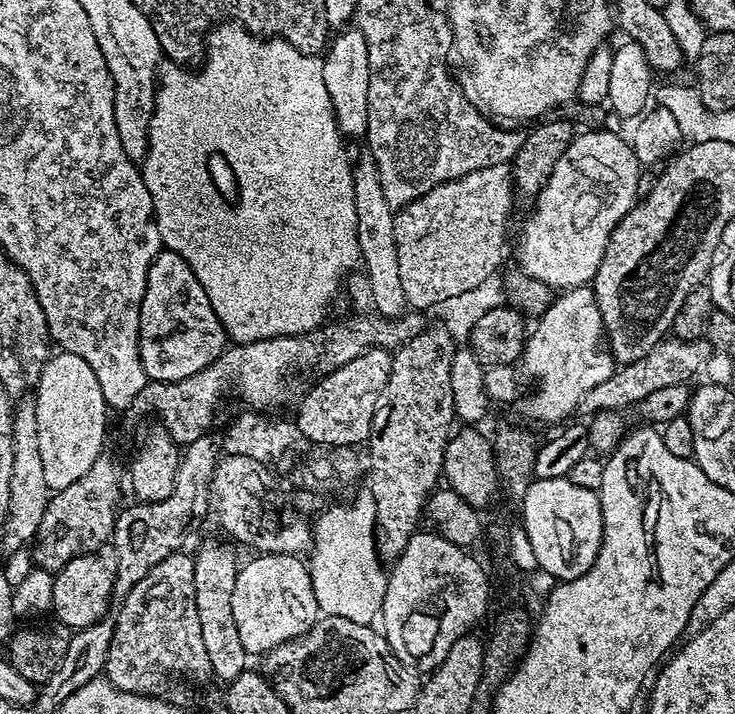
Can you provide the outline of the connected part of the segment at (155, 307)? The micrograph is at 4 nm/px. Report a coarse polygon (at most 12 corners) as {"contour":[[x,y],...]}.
{"contour":[[178,254],[148,268],[140,357],[149,381],[181,380],[229,343]]}

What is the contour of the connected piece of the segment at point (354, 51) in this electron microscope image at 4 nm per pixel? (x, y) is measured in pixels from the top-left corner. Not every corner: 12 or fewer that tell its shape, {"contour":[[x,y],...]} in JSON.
{"contour":[[348,26],[327,45],[326,92],[340,135],[368,130],[370,54]]}

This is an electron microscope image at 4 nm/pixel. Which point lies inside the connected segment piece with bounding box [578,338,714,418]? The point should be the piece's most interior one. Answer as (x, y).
(670, 363)

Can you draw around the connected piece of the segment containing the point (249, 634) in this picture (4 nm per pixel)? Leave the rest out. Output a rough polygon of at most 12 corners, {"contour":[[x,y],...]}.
{"contour":[[301,557],[237,571],[238,636],[262,656],[320,617]]}

